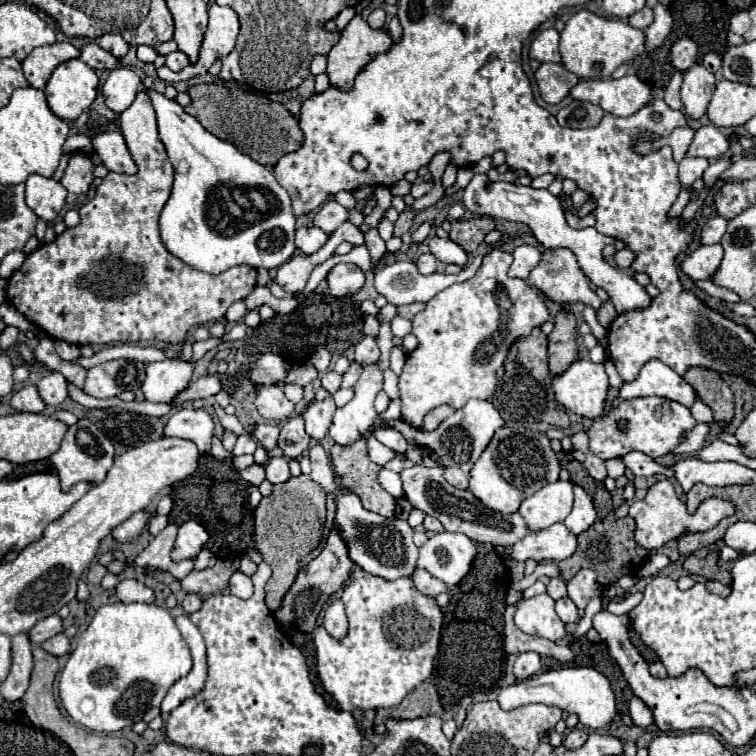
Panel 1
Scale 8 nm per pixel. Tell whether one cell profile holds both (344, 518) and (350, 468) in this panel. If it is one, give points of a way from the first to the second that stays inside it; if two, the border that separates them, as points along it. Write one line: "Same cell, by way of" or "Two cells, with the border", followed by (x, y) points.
Two cells, with the border (329, 453), (330, 462), (332, 462), (339, 481), (343, 484), (343, 487), (357, 492), (365, 509), (388, 518), (396, 516)

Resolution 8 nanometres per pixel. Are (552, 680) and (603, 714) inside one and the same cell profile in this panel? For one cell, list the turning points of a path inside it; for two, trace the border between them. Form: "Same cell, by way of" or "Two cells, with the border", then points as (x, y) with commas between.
Same cell, by way of (583, 693)

